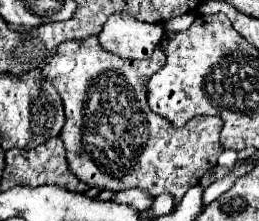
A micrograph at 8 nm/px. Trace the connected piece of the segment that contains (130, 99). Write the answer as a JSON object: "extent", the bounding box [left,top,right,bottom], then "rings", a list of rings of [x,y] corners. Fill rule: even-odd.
{"extent":[42,37,224,203],"rings":[[[96,37],[64,41],[62,45],[58,45],[56,55],[42,69],[42,73],[48,77],[50,83],[54,83],[64,101],[66,123],[62,127],[60,137],[68,151],[68,165],[78,179],[90,183],[92,187],[104,187],[116,193],[126,191],[130,187],[138,187],[146,193],[152,193],[154,197],[160,193],[170,193],[174,195],[176,203],[180,203],[184,193],[190,187],[198,185],[206,171],[216,167],[216,159],[224,151],[220,145],[222,131],[220,117],[194,117],[192,121],[178,129],[164,117],[152,113],[152,109],[148,107],[144,83],[163,67],[164,63],[166,57],[160,47],[154,49],[152,57],[132,61],[106,53]]]}

